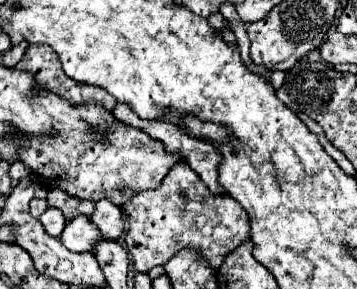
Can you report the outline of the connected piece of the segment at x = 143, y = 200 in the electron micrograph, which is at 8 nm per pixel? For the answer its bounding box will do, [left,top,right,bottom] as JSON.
[121,162,249,272]

